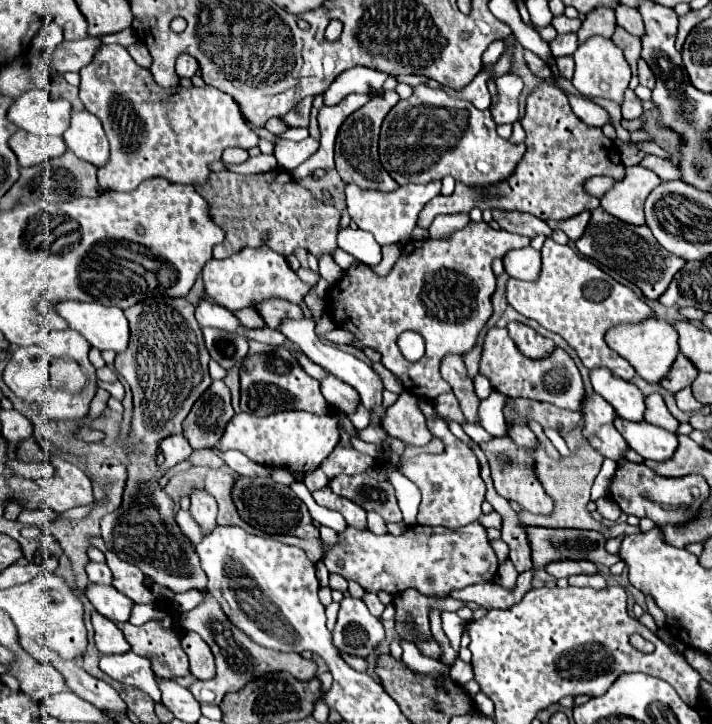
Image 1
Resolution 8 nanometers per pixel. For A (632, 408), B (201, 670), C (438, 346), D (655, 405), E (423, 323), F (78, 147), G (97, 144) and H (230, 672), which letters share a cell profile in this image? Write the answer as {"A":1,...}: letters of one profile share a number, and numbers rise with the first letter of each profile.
{"A":1,"B":2,"C":3,"D":4,"E":3,"F":5,"G":5,"H":6}

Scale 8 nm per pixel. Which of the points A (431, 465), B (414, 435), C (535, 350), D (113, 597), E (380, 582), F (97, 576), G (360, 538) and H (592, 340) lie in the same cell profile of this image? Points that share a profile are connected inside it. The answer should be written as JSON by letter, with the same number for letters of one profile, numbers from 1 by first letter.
{"A":1,"B":2,"C":3,"D":4,"E":5,"F":6,"G":5,"H":7}

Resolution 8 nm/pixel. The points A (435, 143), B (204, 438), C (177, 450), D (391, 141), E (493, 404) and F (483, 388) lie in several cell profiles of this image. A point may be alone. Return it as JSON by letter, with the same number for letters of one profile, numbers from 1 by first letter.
{"A":1,"B":2,"C":3,"D":1,"E":4,"F":5}

